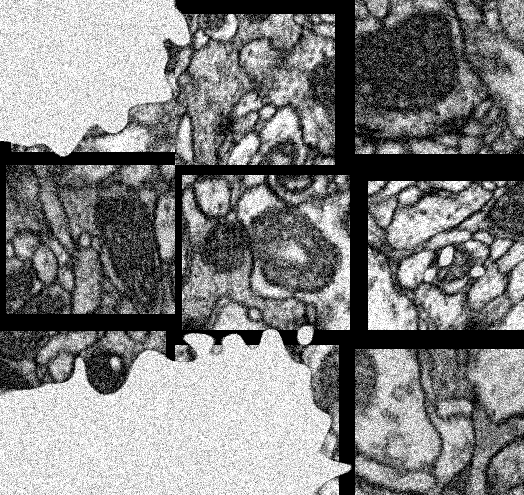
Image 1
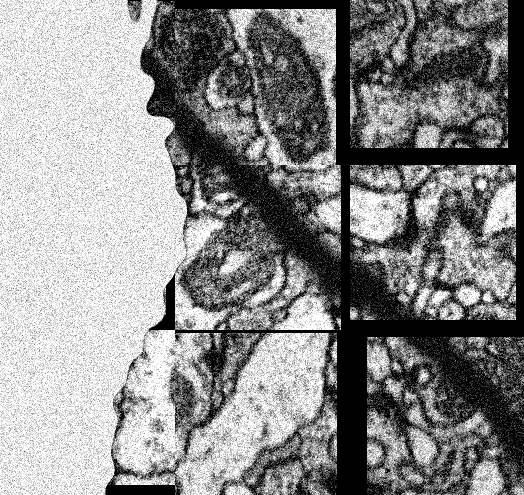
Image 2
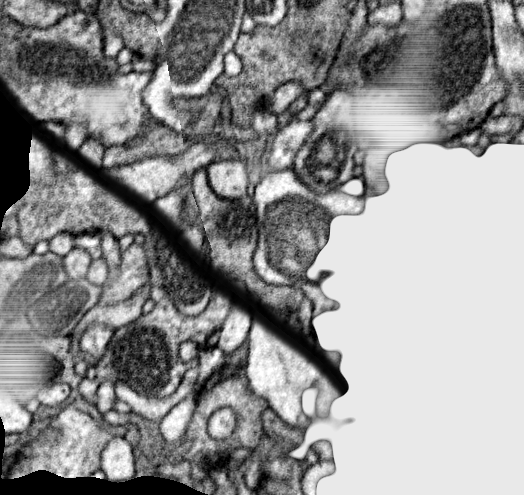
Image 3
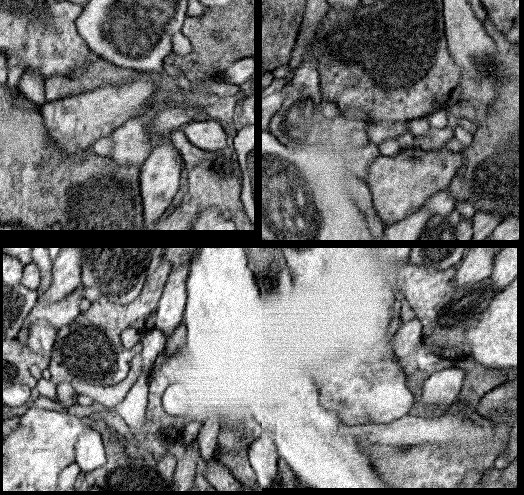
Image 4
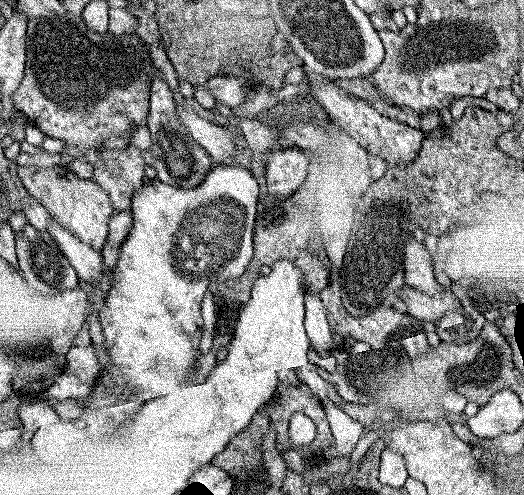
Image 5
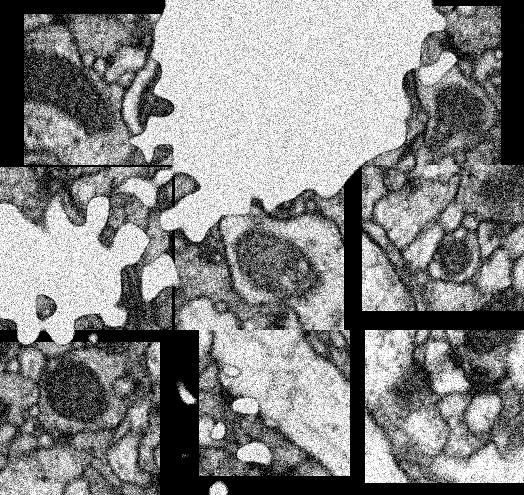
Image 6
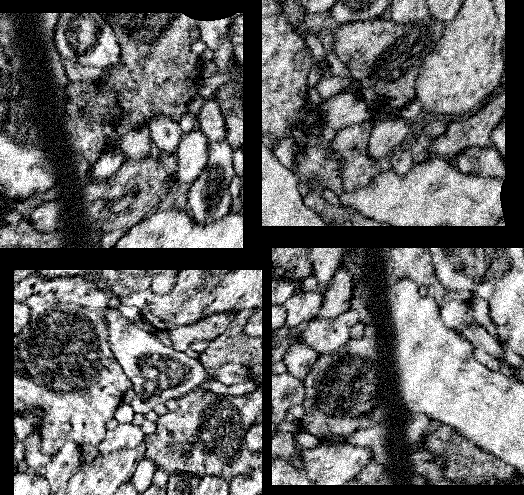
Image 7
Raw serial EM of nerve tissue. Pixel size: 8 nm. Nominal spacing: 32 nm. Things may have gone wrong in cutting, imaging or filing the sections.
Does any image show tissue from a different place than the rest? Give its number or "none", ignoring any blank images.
none

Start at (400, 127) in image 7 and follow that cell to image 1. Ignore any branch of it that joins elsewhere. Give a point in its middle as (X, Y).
(458, 437)

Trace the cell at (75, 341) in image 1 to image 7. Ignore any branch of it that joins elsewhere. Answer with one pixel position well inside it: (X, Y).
(327, 336)

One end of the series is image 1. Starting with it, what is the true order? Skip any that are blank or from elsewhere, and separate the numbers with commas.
1, 2, 3, 4, 5, 6, 7

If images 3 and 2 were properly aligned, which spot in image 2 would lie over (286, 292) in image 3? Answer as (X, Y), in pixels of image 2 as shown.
(244, 313)

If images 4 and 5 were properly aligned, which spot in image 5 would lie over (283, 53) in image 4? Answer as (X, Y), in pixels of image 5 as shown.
(182, 70)

